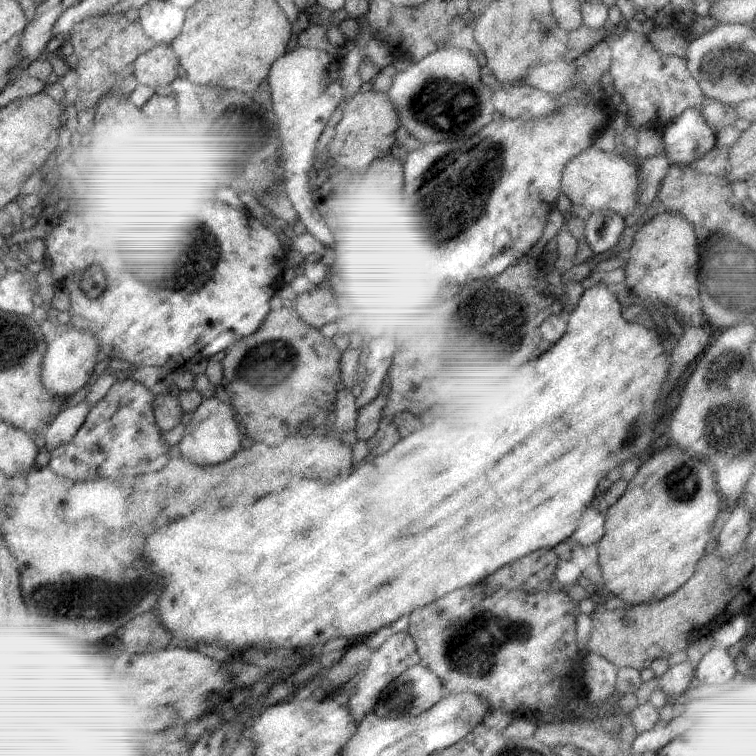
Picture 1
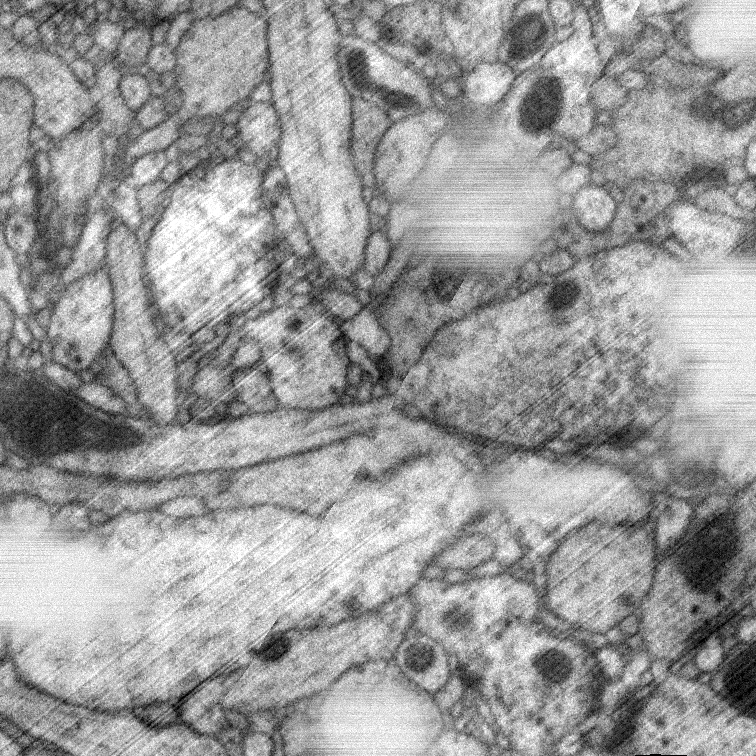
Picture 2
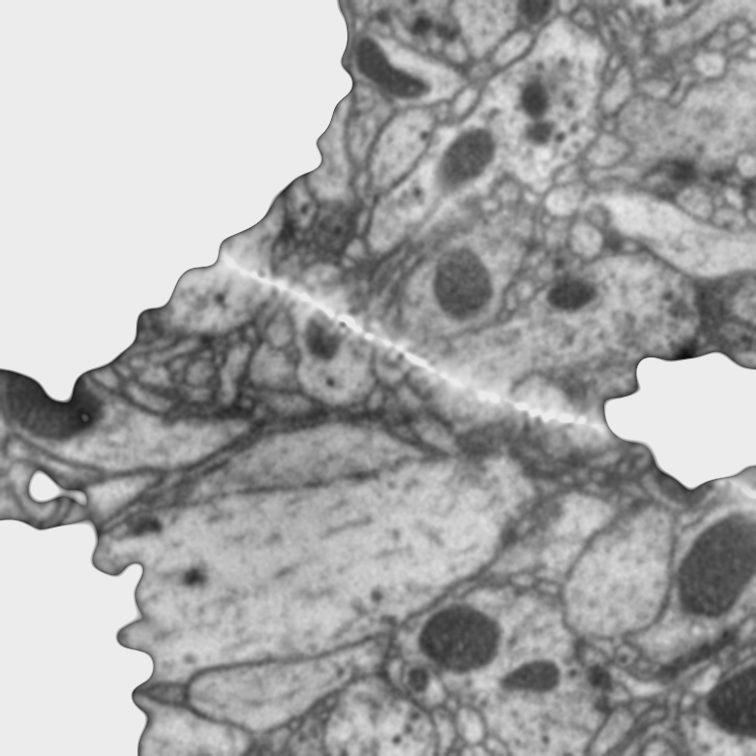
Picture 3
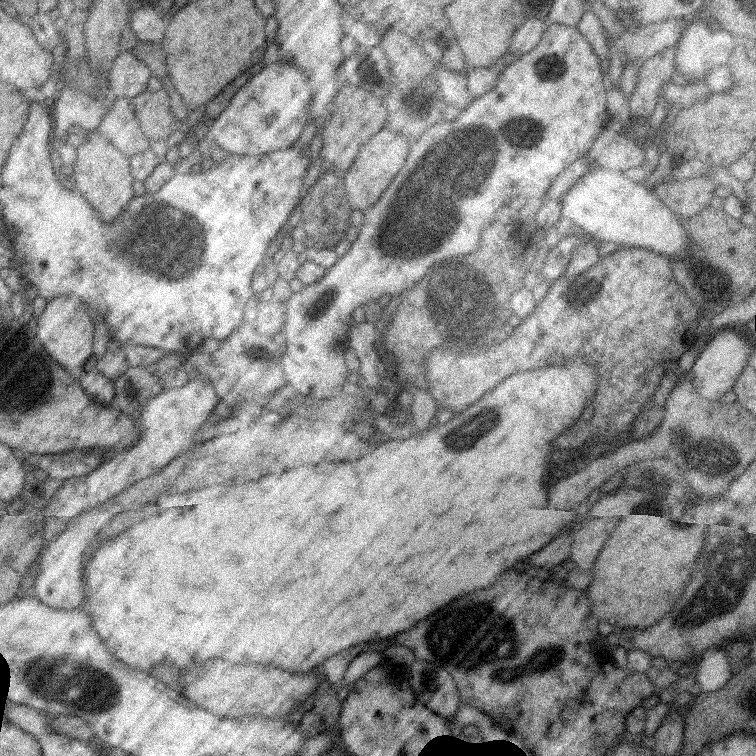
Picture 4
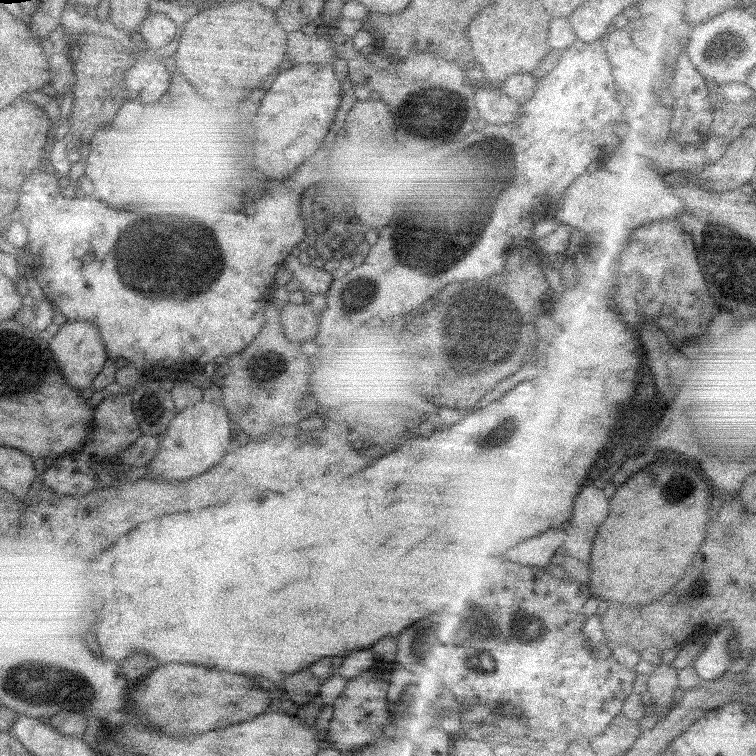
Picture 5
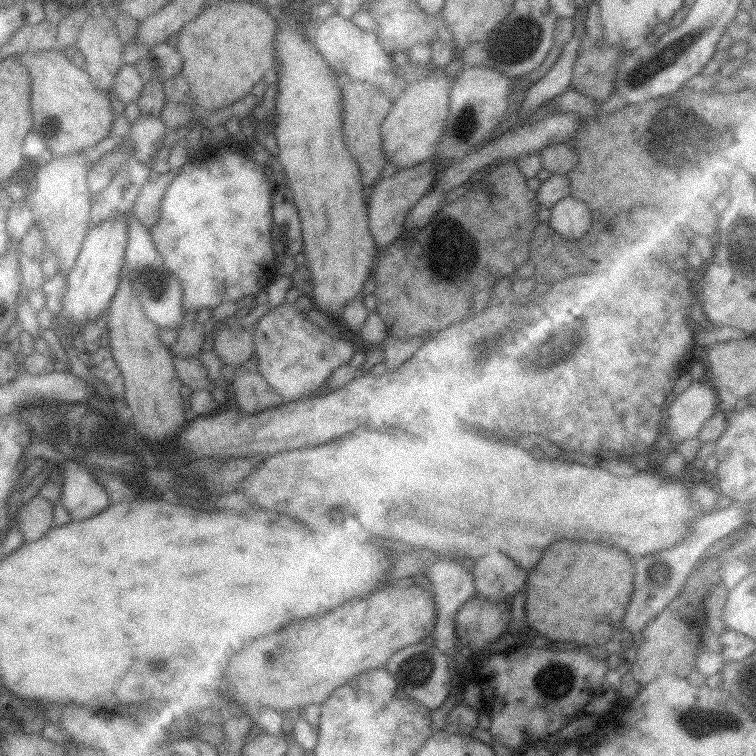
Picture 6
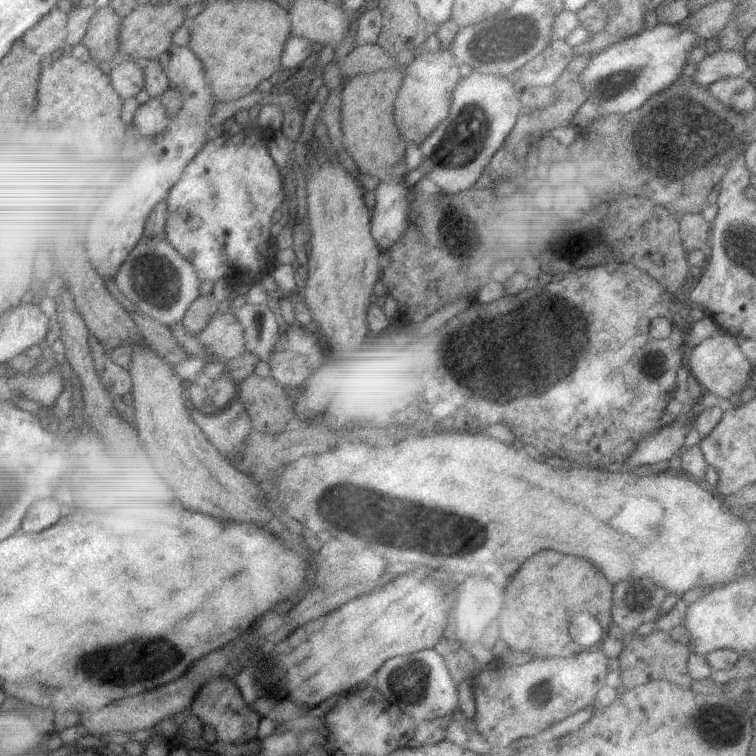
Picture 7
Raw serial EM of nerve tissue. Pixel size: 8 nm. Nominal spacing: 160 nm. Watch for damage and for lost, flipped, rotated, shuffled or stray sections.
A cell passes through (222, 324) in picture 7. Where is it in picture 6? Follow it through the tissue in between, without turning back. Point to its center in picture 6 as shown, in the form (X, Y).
(235, 346)

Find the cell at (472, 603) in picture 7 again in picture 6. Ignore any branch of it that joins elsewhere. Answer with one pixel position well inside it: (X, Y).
(495, 577)

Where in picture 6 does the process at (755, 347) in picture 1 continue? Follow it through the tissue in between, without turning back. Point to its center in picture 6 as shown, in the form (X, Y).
(696, 405)

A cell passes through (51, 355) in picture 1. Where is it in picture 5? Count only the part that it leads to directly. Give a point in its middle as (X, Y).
(80, 353)

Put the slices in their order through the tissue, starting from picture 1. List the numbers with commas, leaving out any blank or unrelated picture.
1, 5, 4, 3, 2, 6, 7

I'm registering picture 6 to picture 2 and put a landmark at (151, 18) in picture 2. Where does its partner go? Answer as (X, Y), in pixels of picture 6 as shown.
(153, 10)

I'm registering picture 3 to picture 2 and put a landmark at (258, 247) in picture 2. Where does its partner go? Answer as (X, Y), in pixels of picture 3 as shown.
(259, 229)

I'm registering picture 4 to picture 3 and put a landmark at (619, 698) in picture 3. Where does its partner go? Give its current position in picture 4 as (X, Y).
(629, 695)

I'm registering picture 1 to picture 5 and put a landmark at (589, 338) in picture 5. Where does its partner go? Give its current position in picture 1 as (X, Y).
(589, 349)

